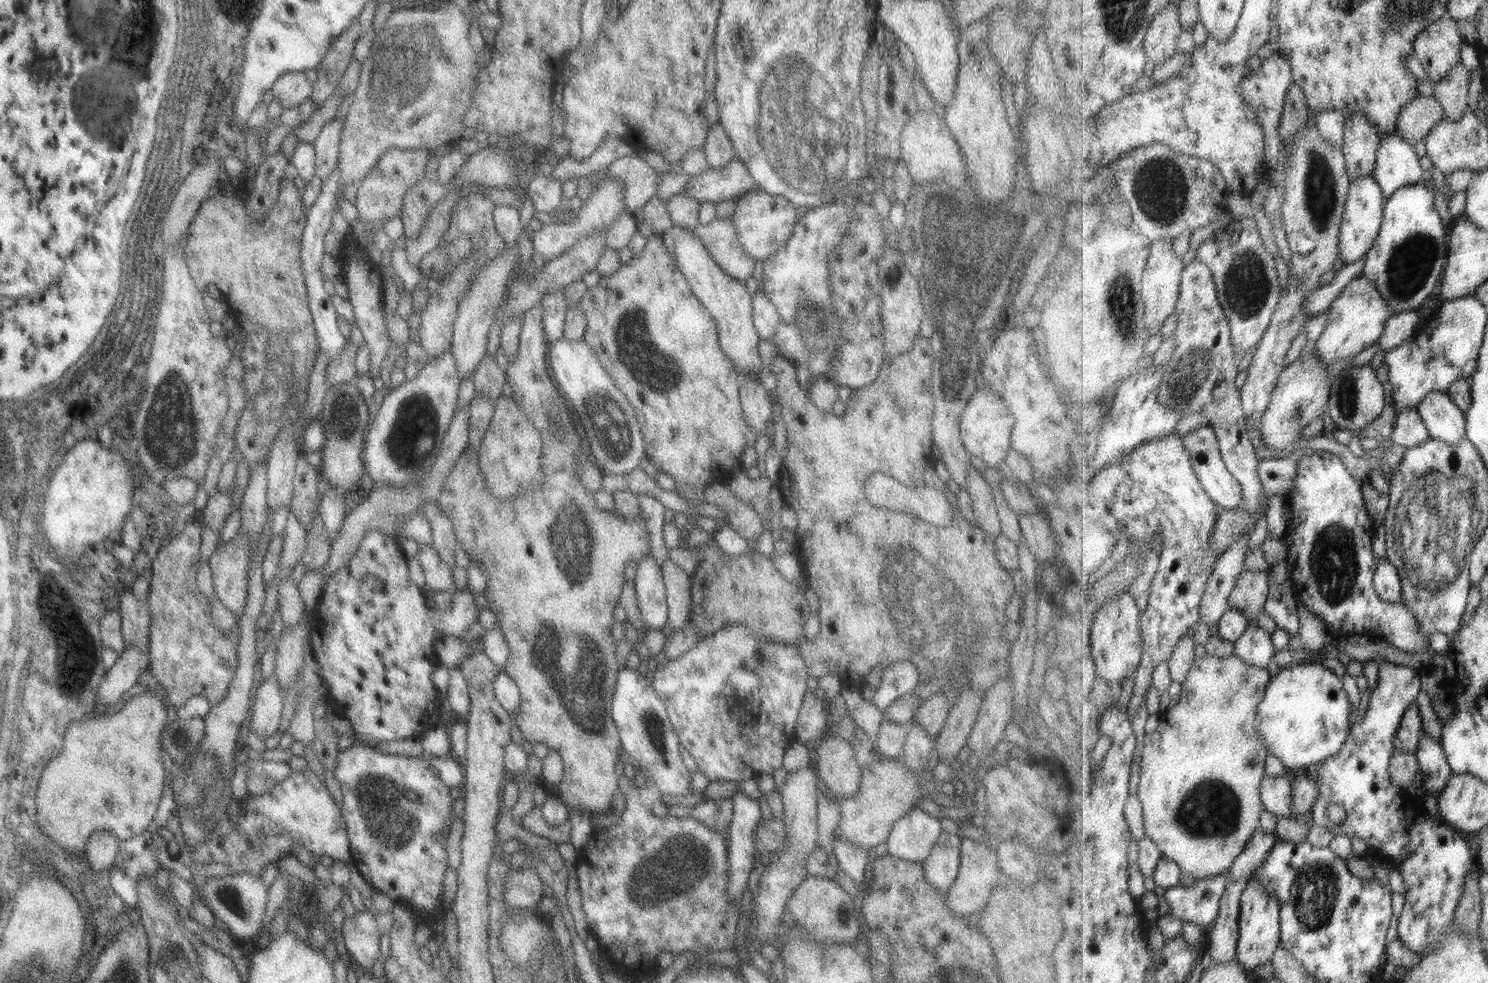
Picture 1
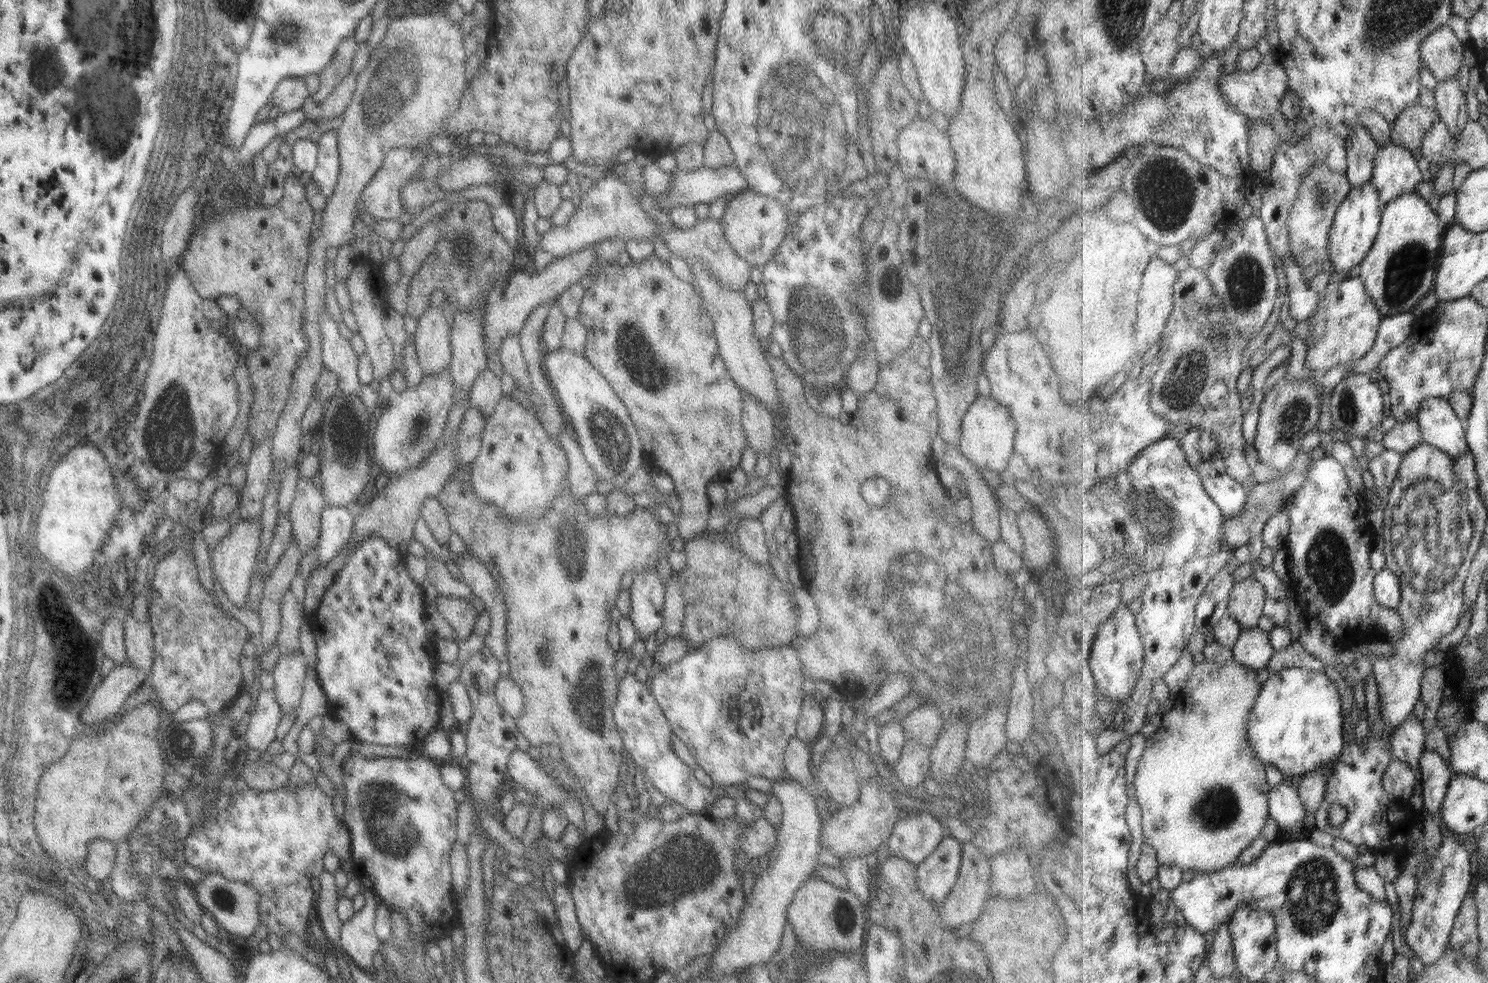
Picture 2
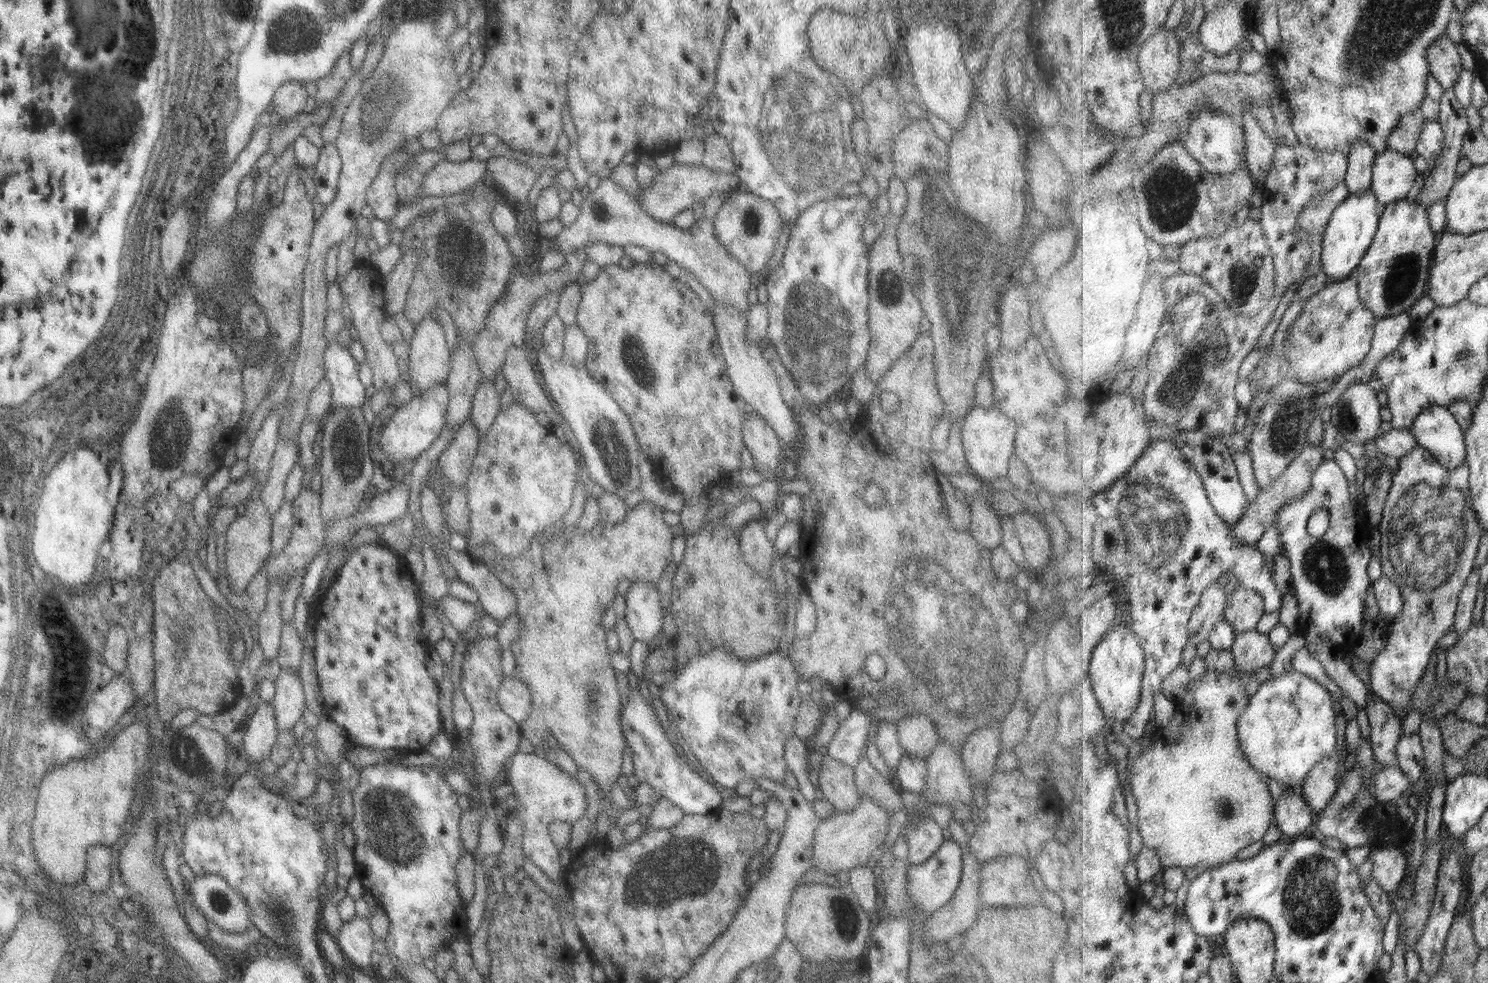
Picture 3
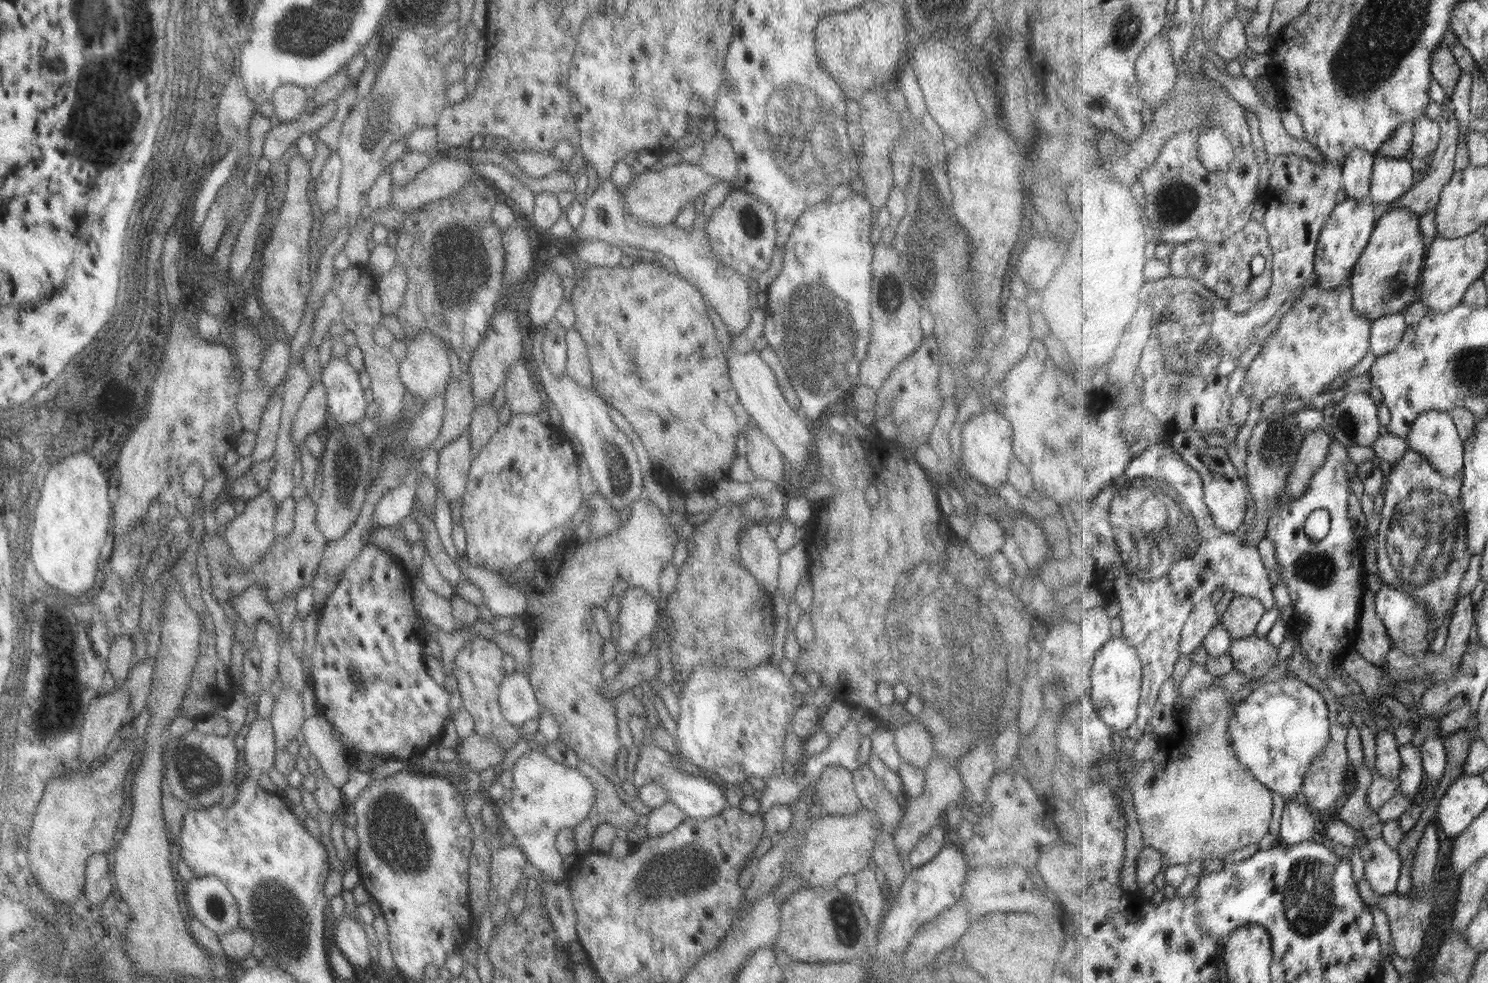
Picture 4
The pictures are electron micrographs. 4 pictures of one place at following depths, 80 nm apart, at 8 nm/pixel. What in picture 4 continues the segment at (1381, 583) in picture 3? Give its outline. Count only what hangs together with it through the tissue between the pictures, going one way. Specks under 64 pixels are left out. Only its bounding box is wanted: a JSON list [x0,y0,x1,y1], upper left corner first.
[1375,583,1432,654]

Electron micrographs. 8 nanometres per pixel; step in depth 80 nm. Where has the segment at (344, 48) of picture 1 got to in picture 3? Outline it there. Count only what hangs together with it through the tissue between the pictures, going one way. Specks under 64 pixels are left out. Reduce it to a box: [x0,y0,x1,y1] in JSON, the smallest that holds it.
[314,52,352,108]

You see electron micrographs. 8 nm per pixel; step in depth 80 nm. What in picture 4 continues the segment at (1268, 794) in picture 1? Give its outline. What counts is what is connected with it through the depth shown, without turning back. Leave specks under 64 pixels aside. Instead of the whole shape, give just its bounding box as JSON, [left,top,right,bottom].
[1279,799,1321,845]

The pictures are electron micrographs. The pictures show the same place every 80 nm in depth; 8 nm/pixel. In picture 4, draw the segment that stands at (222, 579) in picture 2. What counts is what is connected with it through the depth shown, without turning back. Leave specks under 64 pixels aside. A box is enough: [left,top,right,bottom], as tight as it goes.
[223,491,276,570]

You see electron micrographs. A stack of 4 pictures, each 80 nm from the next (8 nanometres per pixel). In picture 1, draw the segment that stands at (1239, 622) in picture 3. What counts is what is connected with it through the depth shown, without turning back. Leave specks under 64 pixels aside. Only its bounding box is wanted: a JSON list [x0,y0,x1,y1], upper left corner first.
[1230,570,1269,620]

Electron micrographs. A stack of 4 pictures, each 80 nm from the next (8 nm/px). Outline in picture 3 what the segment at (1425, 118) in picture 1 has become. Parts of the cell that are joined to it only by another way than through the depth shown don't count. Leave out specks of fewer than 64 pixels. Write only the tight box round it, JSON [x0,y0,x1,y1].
[1388,110,1427,155]

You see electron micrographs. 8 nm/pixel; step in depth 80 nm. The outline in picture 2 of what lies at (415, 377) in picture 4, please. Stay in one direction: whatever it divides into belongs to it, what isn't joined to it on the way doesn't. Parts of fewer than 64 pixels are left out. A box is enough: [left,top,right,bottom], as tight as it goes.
[410,303,450,376]

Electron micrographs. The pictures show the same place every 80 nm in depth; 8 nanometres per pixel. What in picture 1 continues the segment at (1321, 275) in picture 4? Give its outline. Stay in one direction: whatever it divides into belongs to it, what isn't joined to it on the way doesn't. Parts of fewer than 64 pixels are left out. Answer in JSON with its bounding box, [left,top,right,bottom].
[1338,174,1387,265]

